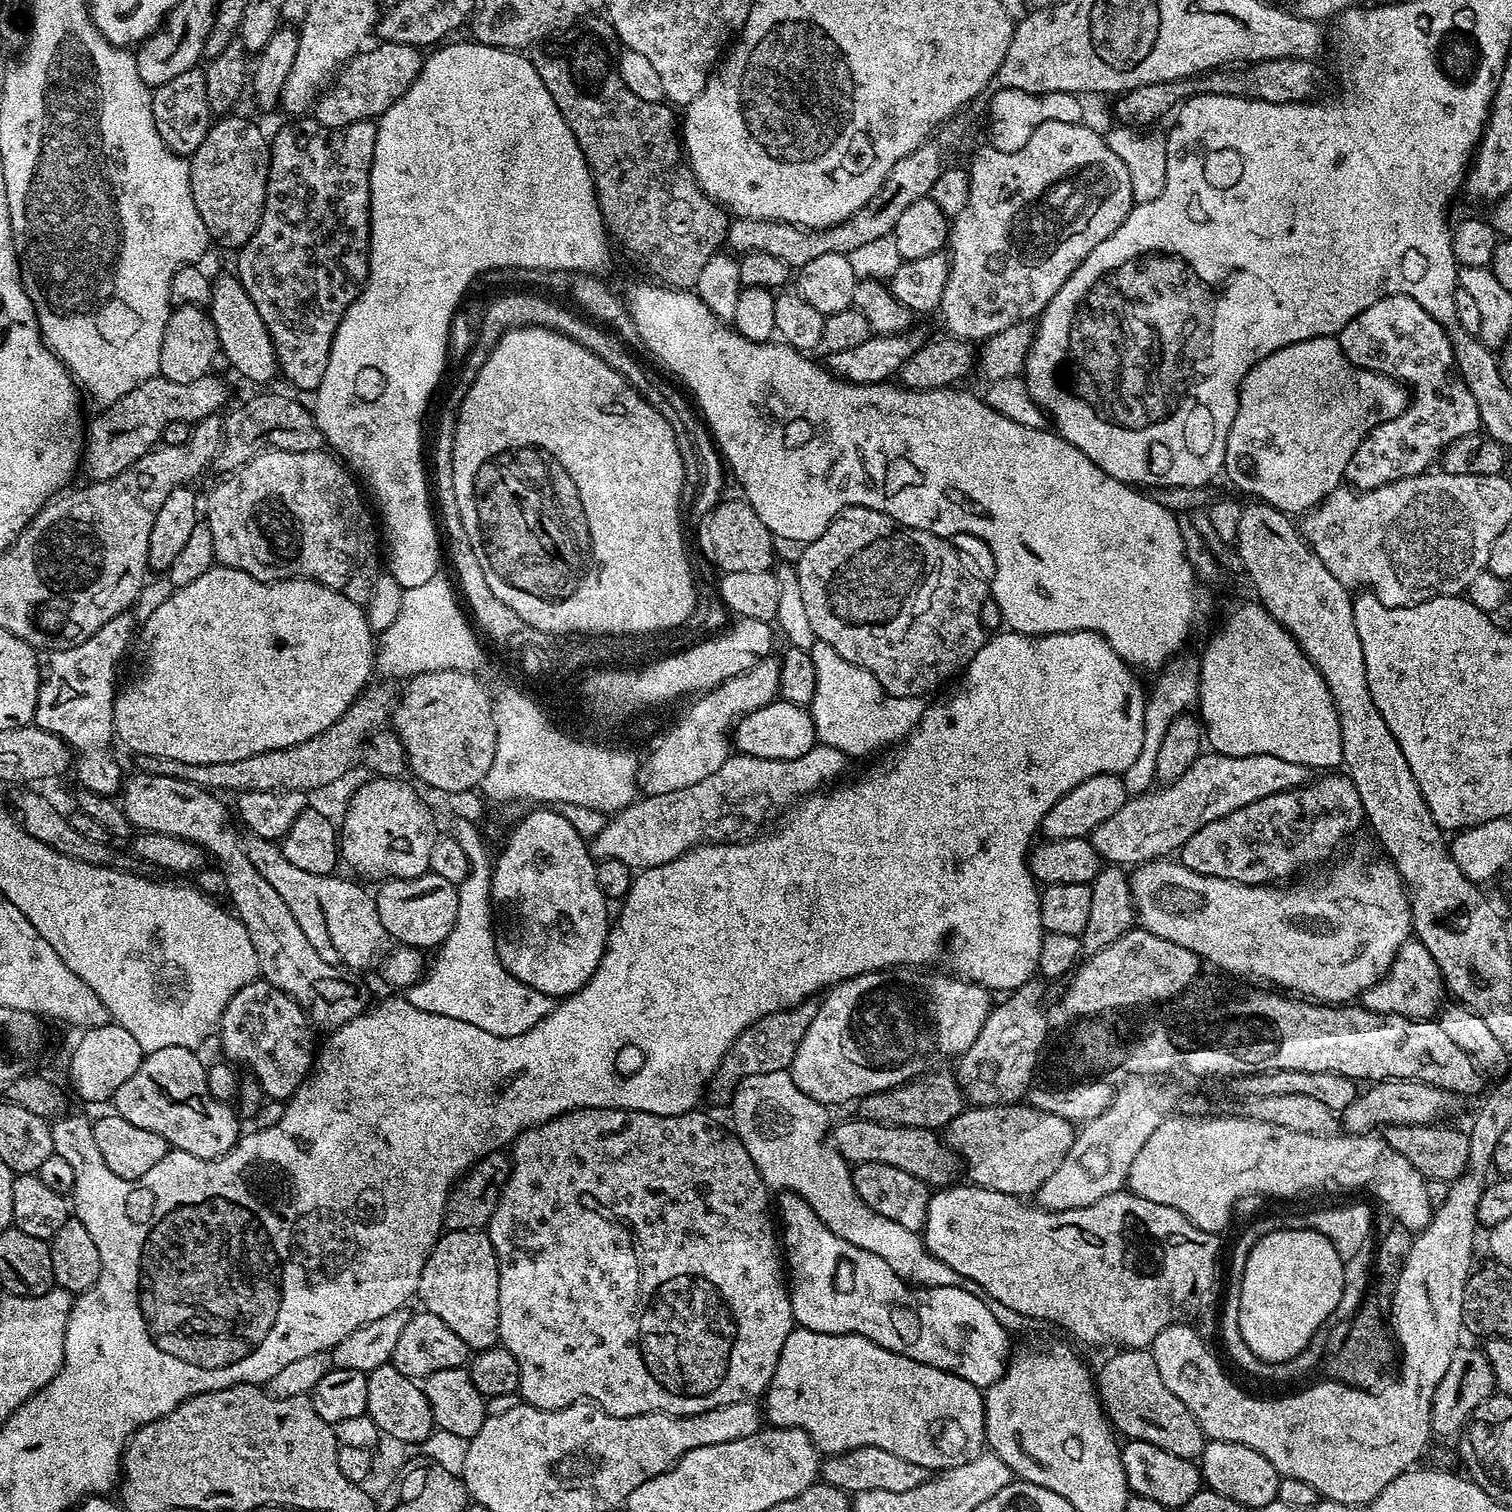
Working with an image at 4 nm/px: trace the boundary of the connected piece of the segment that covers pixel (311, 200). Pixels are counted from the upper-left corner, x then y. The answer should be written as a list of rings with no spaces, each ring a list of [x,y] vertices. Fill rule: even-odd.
[[[370,120],[354,122],[345,128],[324,128],[315,122],[296,122],[293,128],[284,128],[270,140],[272,157],[268,171],[266,186],[266,202],[262,210],[262,218],[258,222],[258,230],[241,248],[236,260],[235,275],[239,276],[242,286],[246,286],[246,294],[250,294],[250,302],[254,302],[262,322],[266,322],[266,330],[270,334],[272,344],[276,348],[276,362],[281,377],[285,376],[300,392],[315,393],[322,382],[322,374],[326,374],[326,362],[330,362],[330,346],[334,342],[334,334],[346,314],[346,310],[358,298],[358,294],[368,281],[368,239],[370,238],[370,170],[374,162],[374,146],[376,145],[376,124]]]

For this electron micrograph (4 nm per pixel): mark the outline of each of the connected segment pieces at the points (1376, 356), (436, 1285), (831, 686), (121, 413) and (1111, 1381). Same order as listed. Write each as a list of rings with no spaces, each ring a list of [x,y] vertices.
[[[1387,296],[1374,306],[1362,310],[1338,334],[1340,348],[1350,358],[1350,362],[1359,368],[1371,372],[1381,372],[1383,376],[1391,376],[1410,389],[1408,408],[1398,418],[1390,422],[1382,422],[1368,434],[1354,450],[1350,462],[1344,471],[1344,480],[1351,487],[1365,492],[1374,490],[1378,486],[1393,484],[1407,476],[1419,476],[1420,473],[1429,471],[1439,461],[1441,452],[1458,438],[1469,436],[1481,427],[1478,414],[1478,402],[1474,402],[1474,394],[1467,388],[1466,382],[1460,377],[1456,362],[1452,357],[1452,344],[1448,341],[1448,333],[1414,298],[1409,296]]]
[[[445,1231],[436,1241],[422,1266],[422,1278],[416,1291],[423,1311],[434,1314],[466,1342],[470,1350],[491,1348],[497,1343],[498,1330],[498,1258],[487,1231]]]
[[[816,642],[810,651],[816,671],[810,711],[819,743],[834,746],[834,750],[842,750],[845,756],[855,758],[875,748],[887,749],[888,740],[899,742],[916,729],[916,723],[922,718],[926,707],[921,697],[892,696],[884,691],[874,674],[842,658],[834,646]]]
[[[159,374],[151,376],[146,382],[134,386],[134,390],[130,390],[130,394],[119,396],[115,402],[100,410],[100,413],[93,418],[92,424],[90,420],[90,425],[86,430],[86,455],[82,460],[82,472],[88,475],[89,481],[114,478],[118,474],[122,474],[122,470],[126,470],[134,462],[138,462],[138,458],[142,458],[147,452],[151,452],[153,448],[157,447],[161,443],[166,426],[170,426],[170,422],[186,422],[195,425],[205,416],[219,413],[221,411],[219,408],[227,400],[228,388],[216,377],[216,374],[198,378],[198,382],[170,382]]]
[[[1124,1348],[1113,1352],[1116,1353],[1101,1366],[1100,1372],[1098,1368],[1098,1375],[1095,1377],[1100,1403],[1104,1405],[1113,1429],[1128,1440],[1150,1442],[1150,1446],[1170,1450],[1170,1454],[1178,1454],[1178,1458],[1195,1461],[1204,1453],[1206,1437],[1194,1414],[1186,1410],[1182,1398],[1174,1398],[1174,1394],[1166,1390],[1166,1382],[1162,1382],[1158,1374],[1158,1365],[1154,1362],[1151,1351],[1148,1348]]]

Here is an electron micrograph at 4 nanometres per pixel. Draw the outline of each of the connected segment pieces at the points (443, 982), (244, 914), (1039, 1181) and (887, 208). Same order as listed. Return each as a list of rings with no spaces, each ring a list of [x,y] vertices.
[[[469,867],[467,878],[458,886],[458,918],[454,918],[454,930],[439,945],[436,961],[433,964],[431,961],[424,975],[407,989],[406,998],[418,1010],[470,1022],[470,1026],[478,1026],[486,1034],[526,1034],[526,1030],[552,1012],[554,1000],[518,982],[502,966],[496,953],[498,936],[491,932],[492,908],[491,871],[487,867]]]
[[[137,770],[133,771],[132,774],[133,774],[133,776],[130,777],[129,780],[127,777],[127,779],[125,779],[123,781],[123,784],[122,784],[122,797],[124,796],[124,800],[122,799],[122,807],[123,807],[124,814],[125,814],[126,818],[128,818],[129,822],[132,823],[133,829],[139,830],[141,833],[157,832],[158,834],[170,834],[174,838],[182,838],[183,840],[189,840],[190,842],[194,842],[197,846],[199,846],[200,848],[203,848],[205,853],[210,854],[211,859],[213,856],[213,858],[216,859],[218,863],[220,863],[220,872],[222,875],[224,875],[224,888],[226,891],[228,891],[229,898],[232,899],[232,904],[230,903],[231,909],[234,911],[234,915],[235,915],[236,919],[241,920],[241,922],[243,922],[244,925],[246,926],[246,930],[250,934],[250,942],[254,942],[254,950],[258,954],[258,966],[260,967],[260,976],[263,977],[263,979],[265,979],[265,980],[269,980],[269,982],[272,983],[274,986],[278,986],[287,996],[294,997],[295,1000],[297,1000],[299,1002],[299,1004],[302,1006],[302,1010],[308,1016],[309,1020],[312,1021],[313,1025],[320,1027],[320,1024],[321,1024],[321,1026],[324,1027],[324,1030],[331,1030],[333,1028],[337,1028],[338,1026],[342,1026],[348,1020],[352,1020],[355,1016],[357,1016],[358,1013],[365,1011],[365,1009],[367,1009],[369,1007],[369,1004],[370,1004],[370,999],[368,1000],[367,990],[364,989],[363,986],[360,985],[359,982],[356,981],[354,977],[352,977],[355,975],[349,974],[347,971],[345,971],[345,969],[343,969],[335,964],[331,964],[330,962],[326,962],[322,958],[322,954],[318,954],[318,950],[314,950],[314,946],[310,946],[309,940],[306,939],[306,934],[302,934],[302,929],[300,929],[298,927],[298,922],[294,922],[294,914],[290,914],[290,906],[286,906],[286,902],[282,902],[282,898],[278,895],[278,890],[274,890],[274,886],[270,886],[270,882],[266,882],[266,878],[262,878],[262,874],[258,874],[258,870],[254,870],[253,863],[250,862],[250,858],[244,853],[244,842],[243,842],[241,833],[239,833],[239,834],[236,833],[237,825],[234,823],[234,820],[233,820],[234,825],[232,825],[232,820],[230,817],[228,817],[228,808],[226,805],[223,804],[222,801],[220,801],[223,799],[221,799],[221,797],[219,795],[216,795],[216,794],[209,792],[207,788],[199,788],[198,786],[194,786],[190,782],[186,782],[185,780],[179,780],[178,778],[156,777],[154,774],[146,774],[146,773],[139,772]]]
[[[1027,1102],[1011,1104],[986,1105],[984,1107],[968,1106],[948,1123],[946,1140],[953,1152],[968,1167],[967,1179],[977,1188],[998,1190],[1002,1194],[1010,1194],[1021,1198],[1031,1197],[1062,1166],[1062,1158],[1076,1141],[1077,1129],[1072,1121],[1058,1118],[1042,1110],[1034,1110]]]
[[[957,114],[951,120],[945,120],[918,150],[912,151],[906,158],[894,162],[890,175],[875,196],[866,205],[860,207],[846,222],[835,224],[832,228],[813,230],[800,228],[797,224],[787,224],[781,220],[750,220],[733,219],[728,226],[727,247],[733,253],[765,252],[774,258],[788,264],[789,269],[798,270],[806,266],[821,254],[842,254],[847,256],[854,250],[859,250],[863,244],[874,242],[877,238],[886,238],[895,233],[898,218],[910,206],[910,202],[923,200],[931,193],[934,182],[938,182],[938,174],[949,167],[952,155],[959,150],[966,136],[964,130],[968,124],[963,115]]]

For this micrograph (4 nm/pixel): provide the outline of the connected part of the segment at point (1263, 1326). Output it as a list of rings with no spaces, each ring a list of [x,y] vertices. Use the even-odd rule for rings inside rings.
[[[1283,1228],[1271,1232],[1257,1242],[1246,1258],[1238,1302],[1238,1330],[1242,1330],[1246,1346],[1250,1346],[1250,1350],[1267,1364],[1293,1360],[1311,1345],[1317,1330],[1333,1319],[1343,1289],[1344,1264],[1330,1238],[1318,1234],[1313,1228]]]

